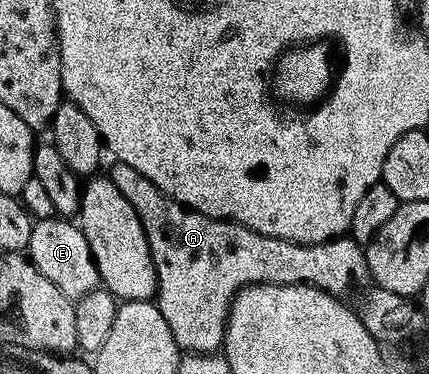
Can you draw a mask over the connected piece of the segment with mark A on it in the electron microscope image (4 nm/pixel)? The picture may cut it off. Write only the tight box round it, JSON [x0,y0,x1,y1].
[109,161,367,354]

